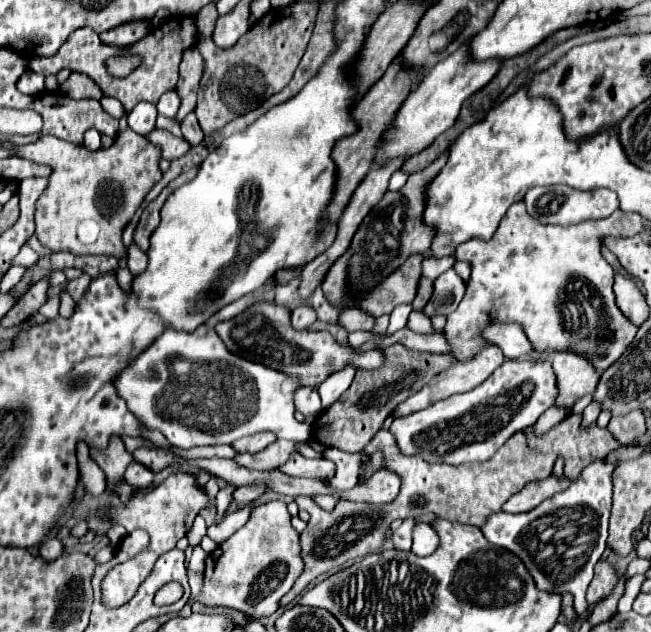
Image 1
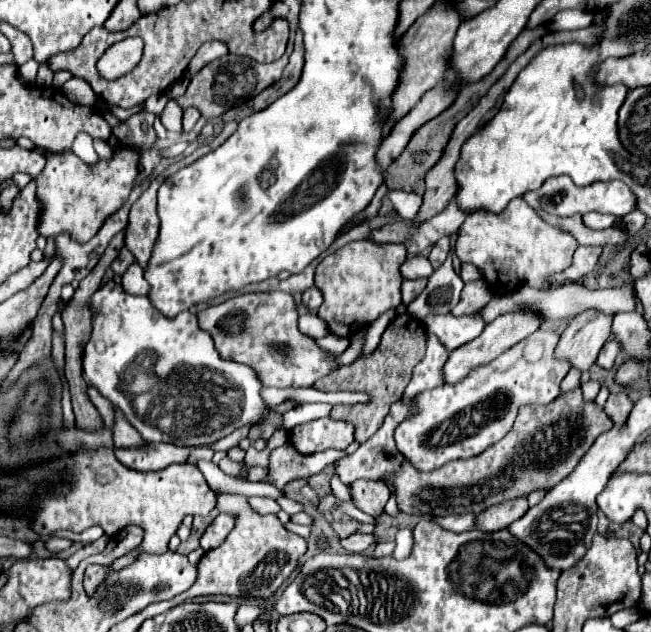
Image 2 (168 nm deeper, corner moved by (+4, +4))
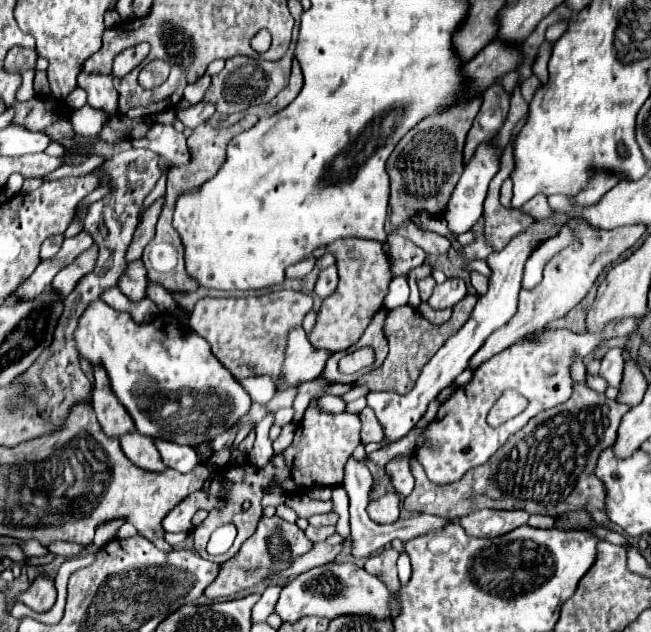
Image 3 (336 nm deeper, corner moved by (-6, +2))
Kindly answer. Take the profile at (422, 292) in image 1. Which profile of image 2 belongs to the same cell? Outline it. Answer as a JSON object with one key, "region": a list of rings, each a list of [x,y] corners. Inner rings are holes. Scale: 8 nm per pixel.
{"region":[[[407,279],[407,281],[403,281],[403,287],[401,287],[403,305],[409,305],[425,289],[425,285],[427,285],[427,279]]]}

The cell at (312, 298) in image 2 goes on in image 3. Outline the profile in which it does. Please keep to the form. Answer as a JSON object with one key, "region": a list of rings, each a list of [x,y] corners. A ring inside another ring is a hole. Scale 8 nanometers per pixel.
{"region":[[[331,265],[319,273],[317,283],[315,283],[315,293],[321,299],[325,299],[327,295],[331,295],[335,291],[335,287],[337,287],[337,267]]]}

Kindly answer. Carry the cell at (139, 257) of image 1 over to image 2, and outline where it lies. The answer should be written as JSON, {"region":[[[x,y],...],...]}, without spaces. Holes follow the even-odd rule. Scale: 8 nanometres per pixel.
{"region":[[[135,261],[123,275],[123,281],[121,281],[123,289],[127,293],[133,293],[133,295],[147,295],[149,291],[149,283],[145,281],[143,277],[143,267]]]}

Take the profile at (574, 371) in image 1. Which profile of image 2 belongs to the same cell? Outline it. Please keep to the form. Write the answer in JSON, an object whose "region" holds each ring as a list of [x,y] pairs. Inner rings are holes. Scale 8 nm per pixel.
{"region":[[[597,309],[579,313],[569,327],[561,333],[555,355],[561,361],[567,361],[579,371],[589,371],[599,355],[599,349],[611,335],[613,315],[605,315]]]}

